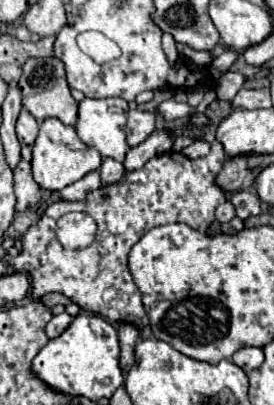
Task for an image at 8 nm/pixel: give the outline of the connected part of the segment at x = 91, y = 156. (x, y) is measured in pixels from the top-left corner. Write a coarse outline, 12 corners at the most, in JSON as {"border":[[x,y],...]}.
{"border":[[40,125],[32,173],[48,191],[98,171],[102,157],[74,127]]}

